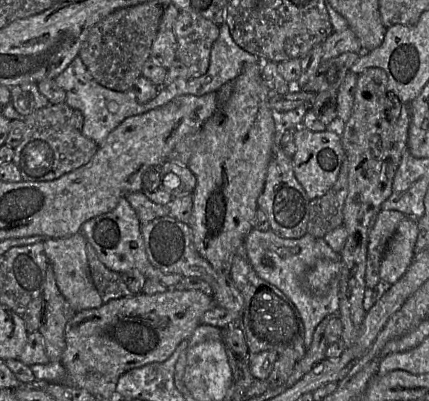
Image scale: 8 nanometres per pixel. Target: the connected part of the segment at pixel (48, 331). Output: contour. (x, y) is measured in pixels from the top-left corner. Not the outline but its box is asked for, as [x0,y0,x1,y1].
[38,262,76,362]

